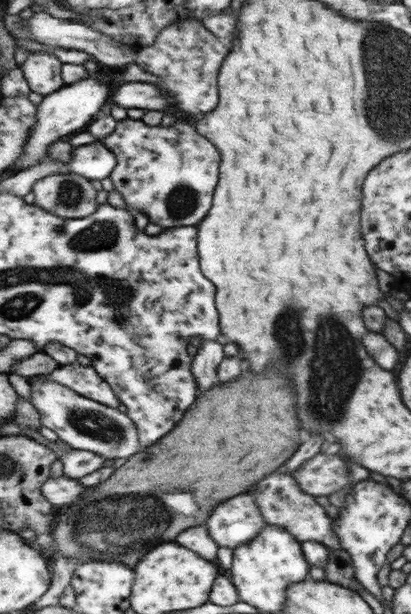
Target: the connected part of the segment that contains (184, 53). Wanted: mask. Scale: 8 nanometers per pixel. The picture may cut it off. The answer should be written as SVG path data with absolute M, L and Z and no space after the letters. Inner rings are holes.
M186 18L167 26L153 46L140 49L136 64L162 78L162 89L172 94L178 109L202 118L218 106L218 74L230 54L230 48L218 39L200 20Z

